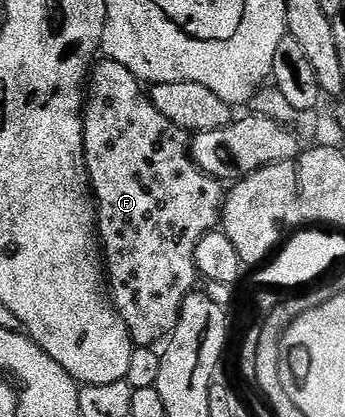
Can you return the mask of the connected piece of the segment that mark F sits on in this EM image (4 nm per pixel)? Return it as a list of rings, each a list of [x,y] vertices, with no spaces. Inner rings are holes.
[[[107,57],[93,66],[86,84],[84,160],[96,200],[98,238],[112,306],[122,317],[135,346],[159,344],[160,338],[171,336],[186,297],[197,290],[198,241],[221,226],[225,184],[198,169],[192,160],[189,132],[162,117],[134,73]]]

